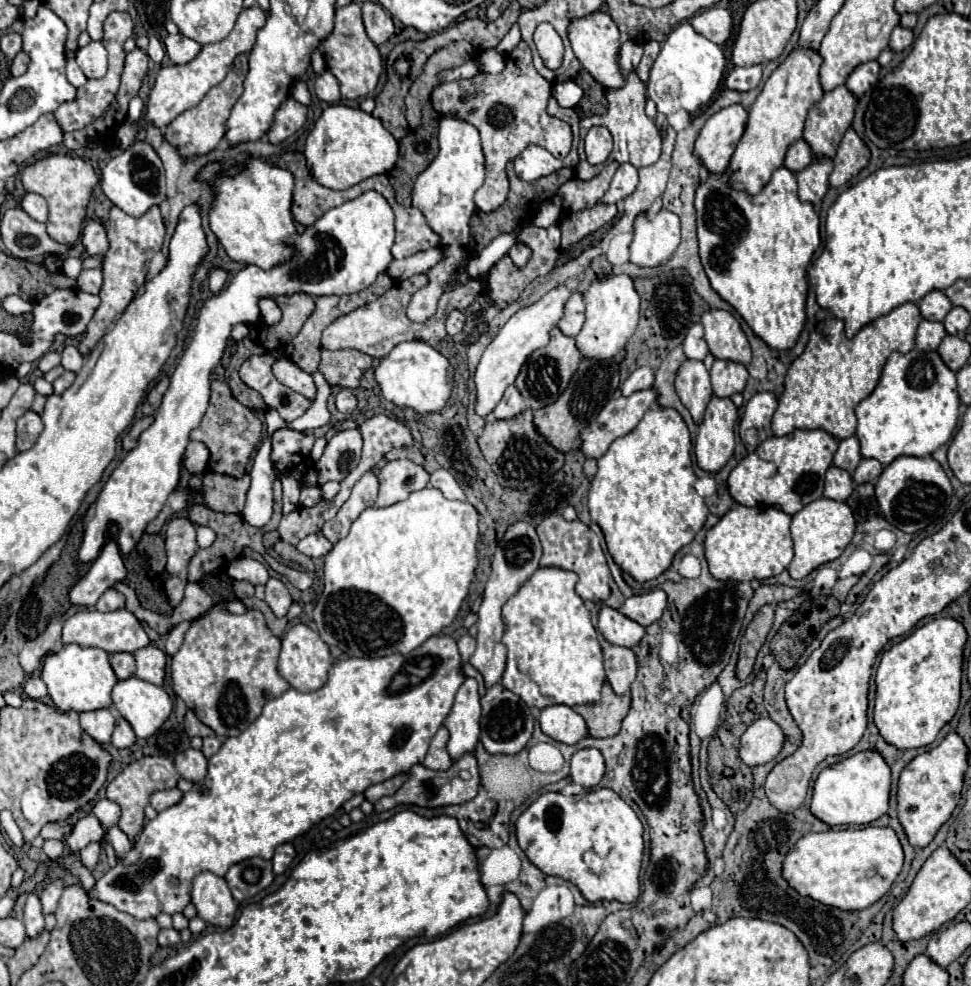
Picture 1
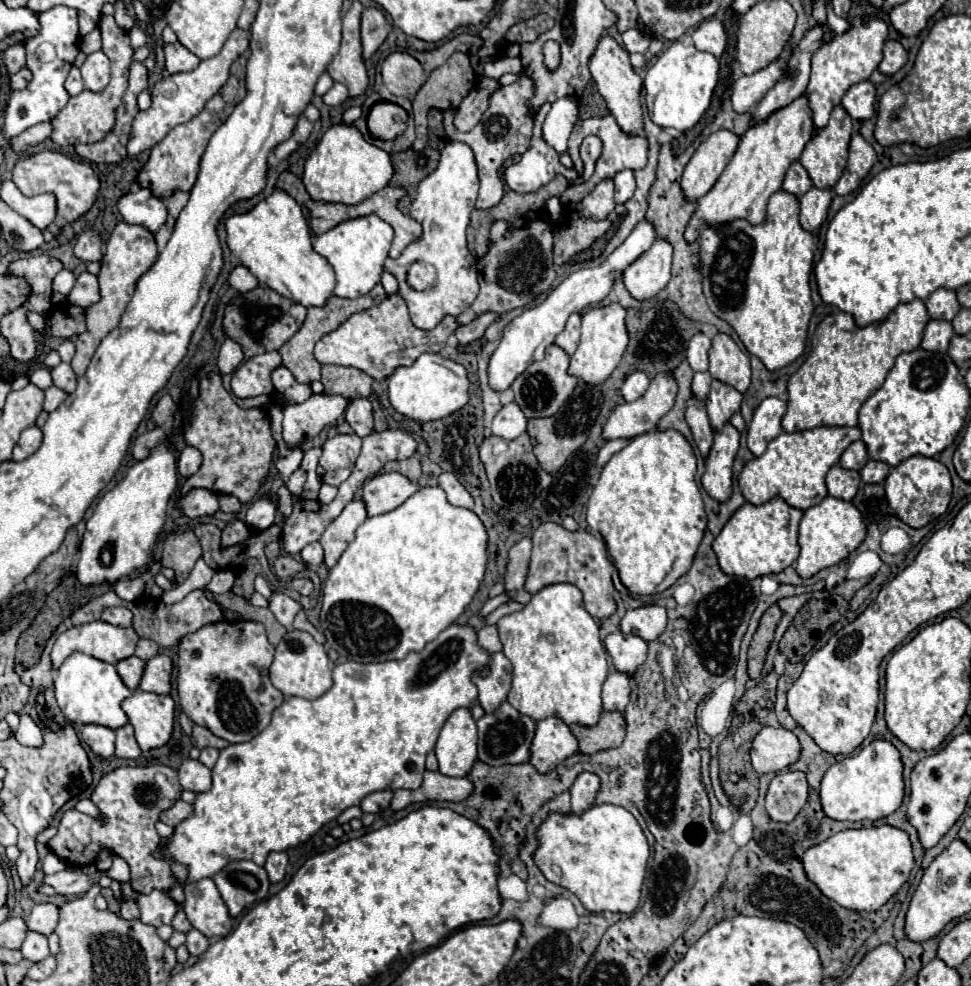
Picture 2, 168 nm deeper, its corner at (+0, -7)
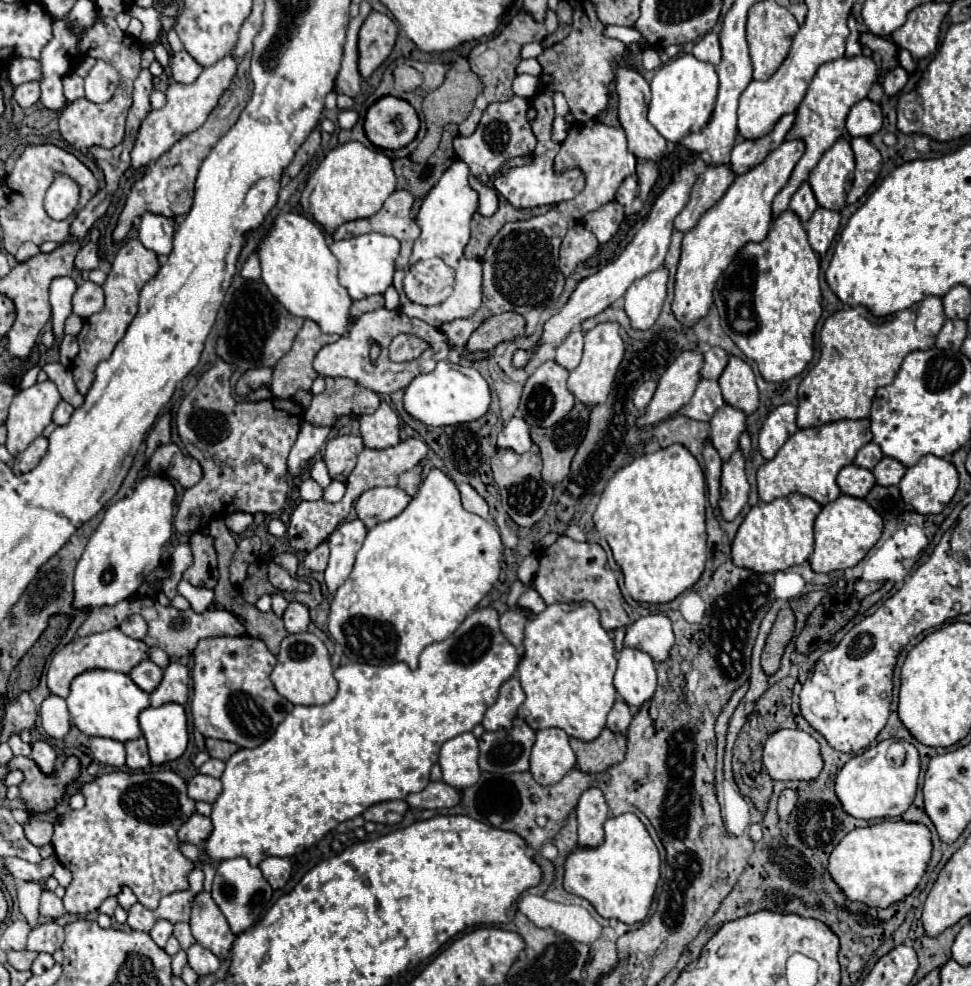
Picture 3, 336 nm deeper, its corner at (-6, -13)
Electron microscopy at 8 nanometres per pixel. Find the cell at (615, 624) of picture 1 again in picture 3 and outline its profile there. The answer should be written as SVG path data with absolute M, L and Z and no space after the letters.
M623 648L617 660L615 672L615 690L627 702L641 706L647 702L657 686L655 664L647 652L637 648Z

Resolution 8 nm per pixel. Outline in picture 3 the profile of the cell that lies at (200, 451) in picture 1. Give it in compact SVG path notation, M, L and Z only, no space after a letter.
M163 444L155 454L149 458L149 468L167 478L175 478L183 488L195 486L203 478L203 470L199 462L191 456L183 456L177 444Z

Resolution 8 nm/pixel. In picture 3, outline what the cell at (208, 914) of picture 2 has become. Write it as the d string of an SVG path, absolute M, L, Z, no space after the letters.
M199 892L193 900L191 932L203 948L211 950L219 958L229 954L235 940L235 934L227 926L227 918L223 918L223 912L219 906L215 906L215 900L209 892Z

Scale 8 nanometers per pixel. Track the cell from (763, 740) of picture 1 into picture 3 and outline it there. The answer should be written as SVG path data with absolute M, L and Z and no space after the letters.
M779 730L763 748L763 764L773 780L813 780L823 768L819 744L803 730Z

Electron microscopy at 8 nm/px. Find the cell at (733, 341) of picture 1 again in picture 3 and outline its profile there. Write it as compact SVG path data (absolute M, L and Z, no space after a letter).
M729 356L729 362L719 376L719 386L727 404L751 414L759 404L759 390L755 384L753 368L737 356Z

